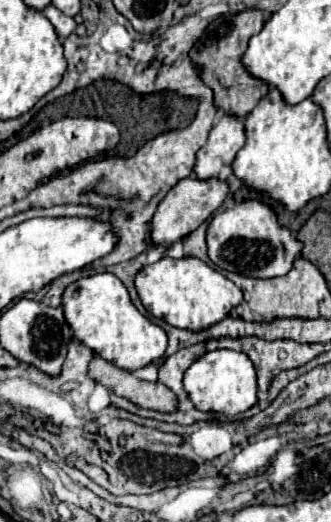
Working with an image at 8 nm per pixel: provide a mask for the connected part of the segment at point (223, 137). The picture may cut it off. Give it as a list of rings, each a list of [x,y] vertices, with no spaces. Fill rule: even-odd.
[[[220,114],[214,122],[208,142],[198,150],[194,162],[194,176],[198,180],[216,178],[222,166],[232,164],[238,150],[244,146],[244,124],[240,118]]]

